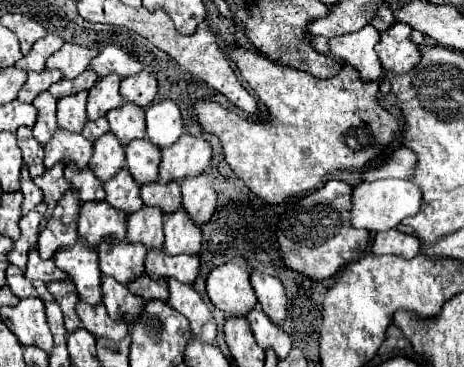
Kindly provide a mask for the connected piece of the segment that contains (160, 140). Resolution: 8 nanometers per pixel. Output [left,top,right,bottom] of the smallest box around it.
[146,100,182,148]

